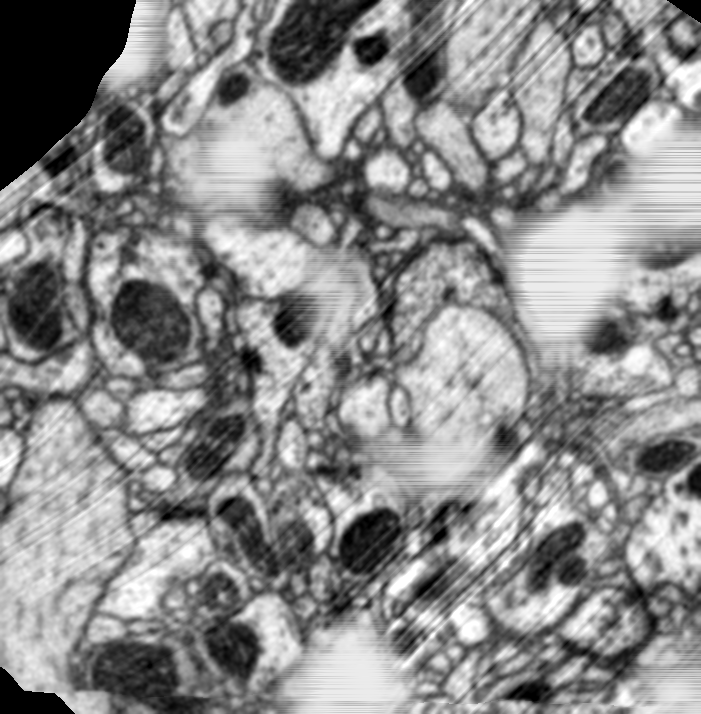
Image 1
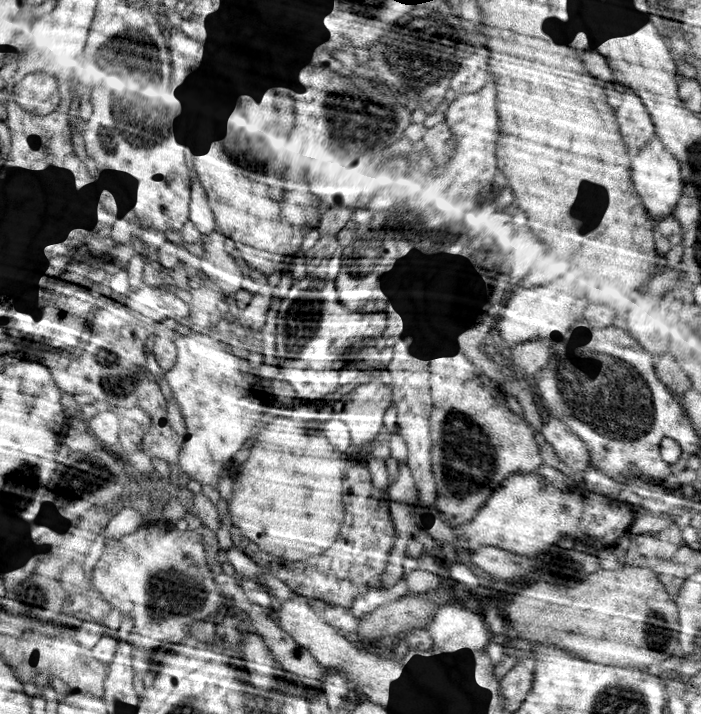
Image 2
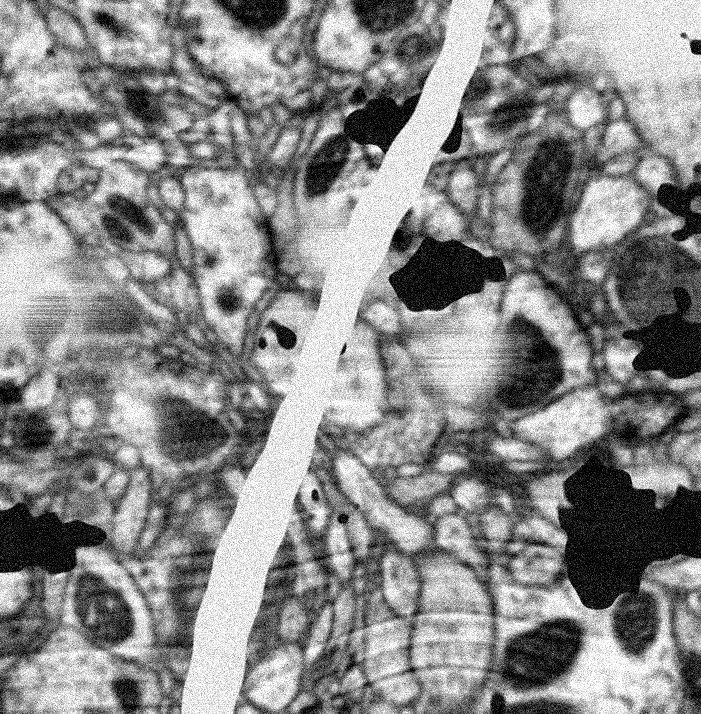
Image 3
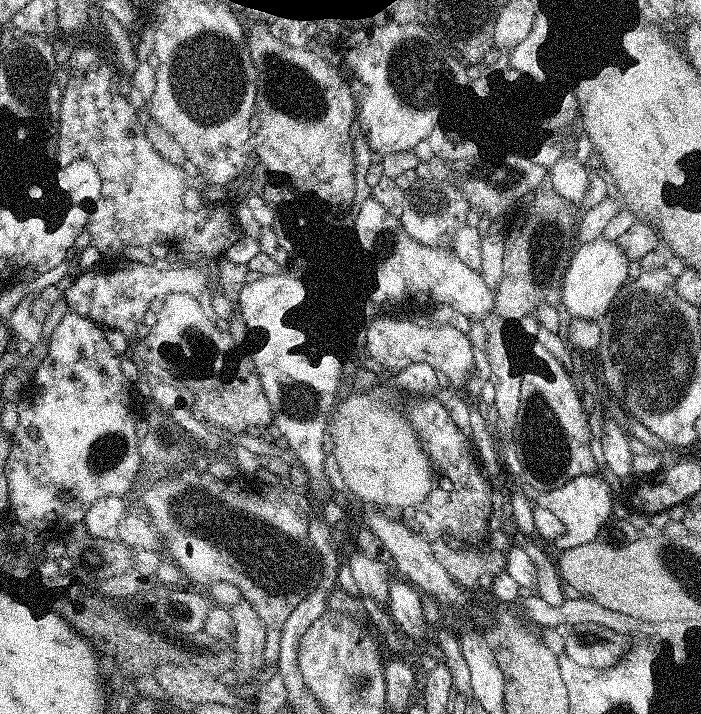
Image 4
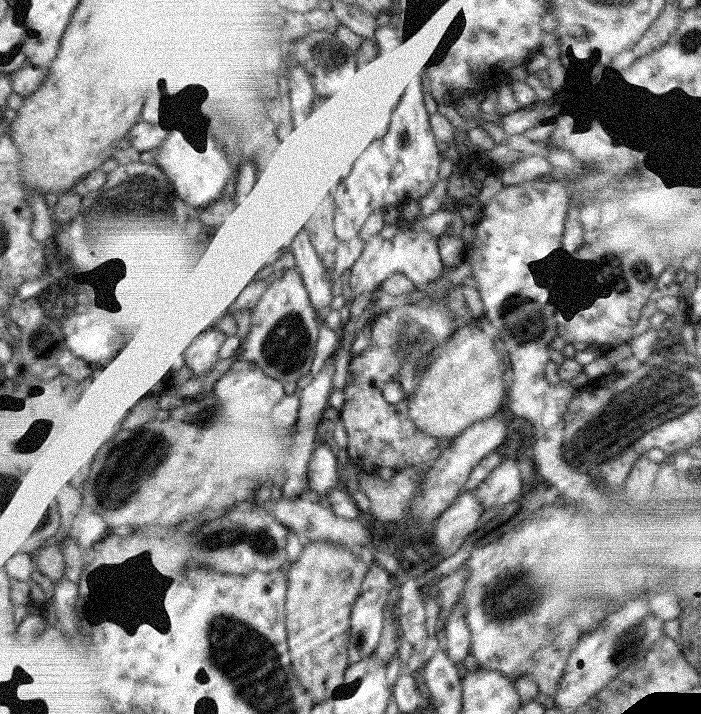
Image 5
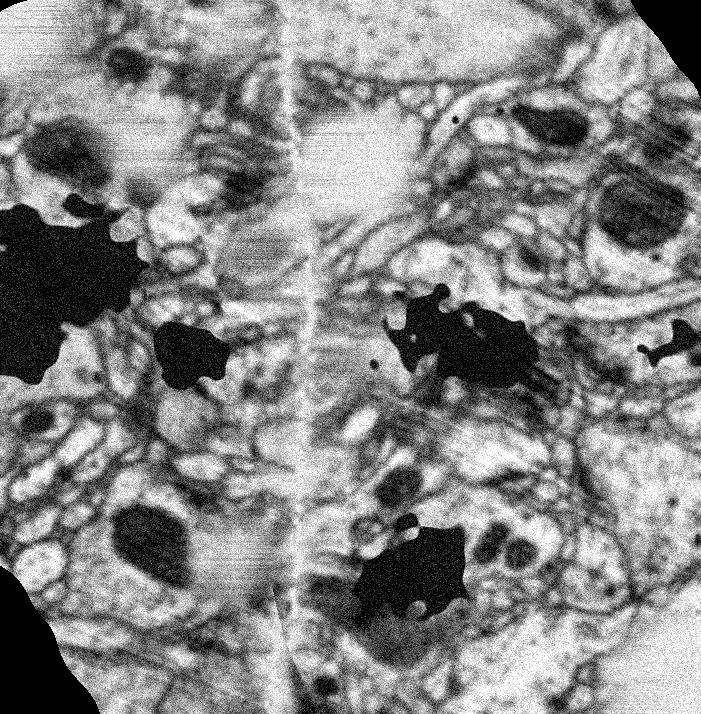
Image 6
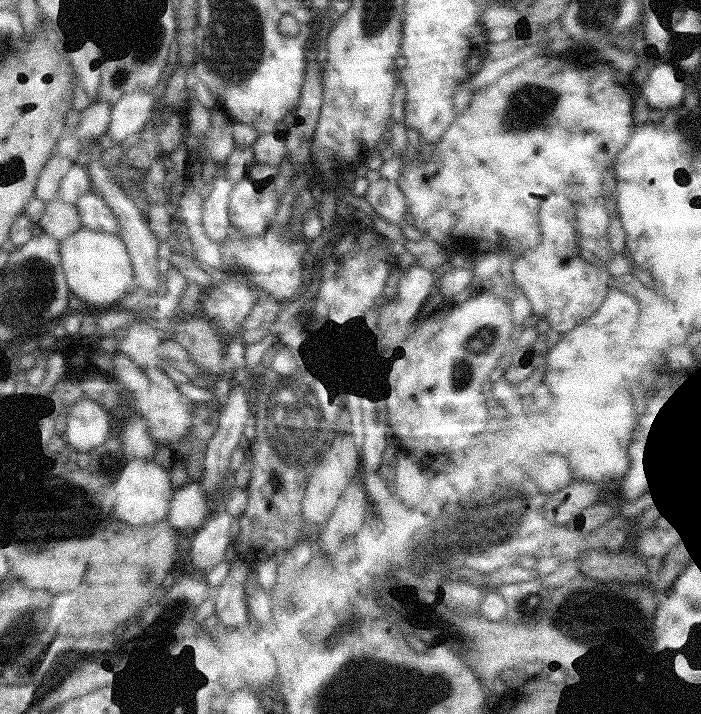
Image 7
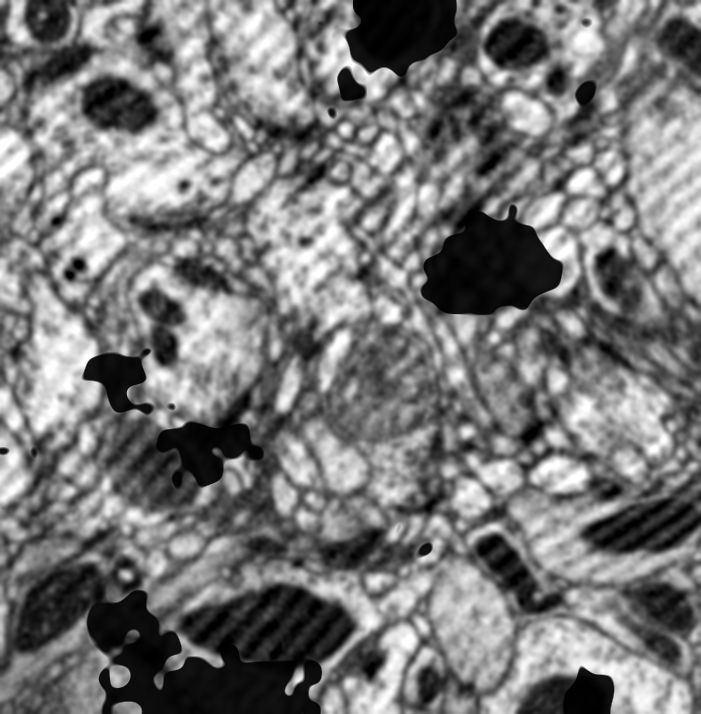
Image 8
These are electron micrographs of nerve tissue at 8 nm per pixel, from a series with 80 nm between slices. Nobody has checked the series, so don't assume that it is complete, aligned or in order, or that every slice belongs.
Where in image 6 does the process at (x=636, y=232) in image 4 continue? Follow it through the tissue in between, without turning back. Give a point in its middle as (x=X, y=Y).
(x=387, y=112)

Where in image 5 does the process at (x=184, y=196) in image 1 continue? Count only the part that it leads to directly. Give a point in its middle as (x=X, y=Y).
(x=55, y=407)

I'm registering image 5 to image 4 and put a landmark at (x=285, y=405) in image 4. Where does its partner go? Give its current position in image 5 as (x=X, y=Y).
(x=541, y=319)

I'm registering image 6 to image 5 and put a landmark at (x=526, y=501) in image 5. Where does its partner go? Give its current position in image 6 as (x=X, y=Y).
(x=225, y=509)

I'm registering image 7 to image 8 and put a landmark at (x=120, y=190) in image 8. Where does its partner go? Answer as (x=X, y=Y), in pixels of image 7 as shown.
(x=520, y=215)

